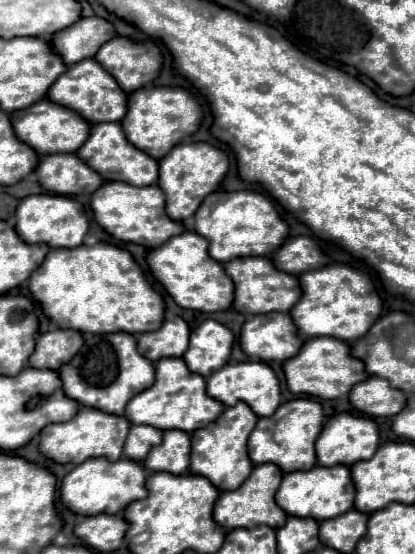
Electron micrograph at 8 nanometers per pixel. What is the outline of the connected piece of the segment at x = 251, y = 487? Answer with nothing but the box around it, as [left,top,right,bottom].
[213,464,287,530]

